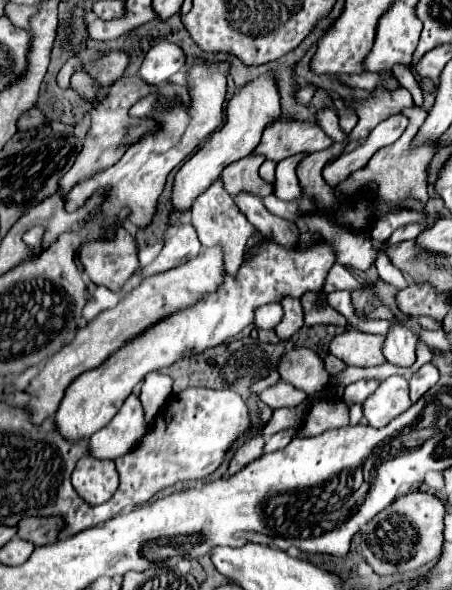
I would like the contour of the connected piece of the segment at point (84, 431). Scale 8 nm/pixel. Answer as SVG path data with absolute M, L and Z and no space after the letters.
M265 240L257 246L255 256L241 264L237 280L225 274L225 282L215 294L209 294L193 308L181 310L179 314L161 320L139 338L111 354L99 368L75 378L53 416L55 428L71 442L87 442L91 434L101 430L117 414L125 398L131 394L135 384L145 378L145 374L167 368L183 356L203 352L205 348L217 346L239 334L247 324L251 324L253 310L267 302L279 302L283 296L301 298L301 294L307 290L321 290L333 264L335 254L325 240L309 250L287 250L273 240Z

